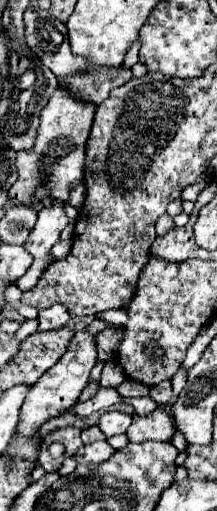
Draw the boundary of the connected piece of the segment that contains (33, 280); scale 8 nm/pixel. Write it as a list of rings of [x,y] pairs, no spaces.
[[[54,201],[50,209],[40,209],[38,221],[30,231],[24,249],[34,257],[30,269],[16,281],[20,291],[30,291],[42,277],[42,271],[50,259],[50,247],[60,239],[62,229],[68,225],[68,217],[64,213],[64,203]]]

